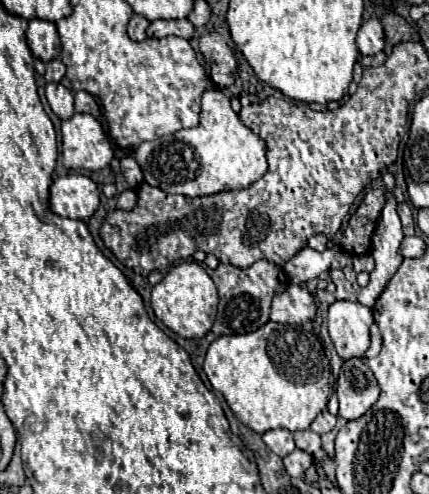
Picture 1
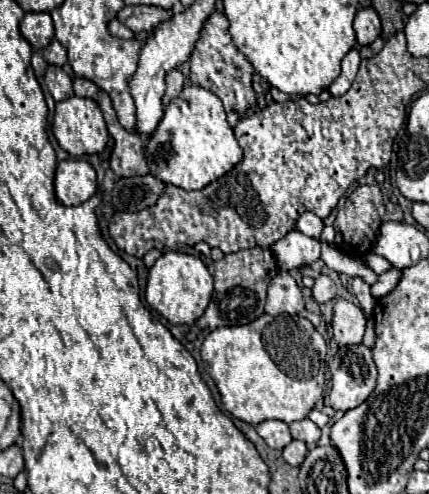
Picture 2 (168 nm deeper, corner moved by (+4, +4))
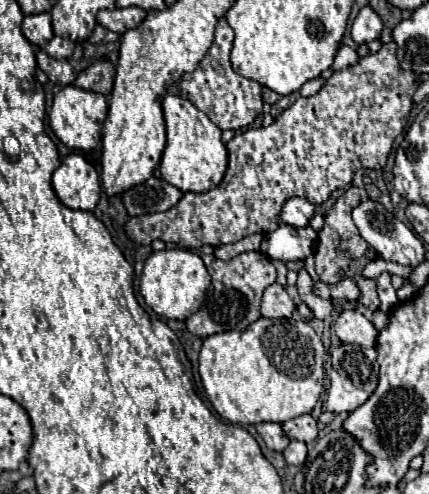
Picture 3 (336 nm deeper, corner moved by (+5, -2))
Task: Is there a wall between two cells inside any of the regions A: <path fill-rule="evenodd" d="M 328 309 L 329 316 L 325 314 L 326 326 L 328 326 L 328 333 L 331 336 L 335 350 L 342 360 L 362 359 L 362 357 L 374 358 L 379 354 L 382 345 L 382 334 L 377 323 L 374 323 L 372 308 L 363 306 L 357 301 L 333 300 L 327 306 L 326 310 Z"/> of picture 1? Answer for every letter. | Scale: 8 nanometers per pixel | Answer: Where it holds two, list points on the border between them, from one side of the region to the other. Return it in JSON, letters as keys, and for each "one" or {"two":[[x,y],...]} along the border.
{"A":{"two":[[374,323],[369,327],[369,344],[364,351],[364,356]]}}

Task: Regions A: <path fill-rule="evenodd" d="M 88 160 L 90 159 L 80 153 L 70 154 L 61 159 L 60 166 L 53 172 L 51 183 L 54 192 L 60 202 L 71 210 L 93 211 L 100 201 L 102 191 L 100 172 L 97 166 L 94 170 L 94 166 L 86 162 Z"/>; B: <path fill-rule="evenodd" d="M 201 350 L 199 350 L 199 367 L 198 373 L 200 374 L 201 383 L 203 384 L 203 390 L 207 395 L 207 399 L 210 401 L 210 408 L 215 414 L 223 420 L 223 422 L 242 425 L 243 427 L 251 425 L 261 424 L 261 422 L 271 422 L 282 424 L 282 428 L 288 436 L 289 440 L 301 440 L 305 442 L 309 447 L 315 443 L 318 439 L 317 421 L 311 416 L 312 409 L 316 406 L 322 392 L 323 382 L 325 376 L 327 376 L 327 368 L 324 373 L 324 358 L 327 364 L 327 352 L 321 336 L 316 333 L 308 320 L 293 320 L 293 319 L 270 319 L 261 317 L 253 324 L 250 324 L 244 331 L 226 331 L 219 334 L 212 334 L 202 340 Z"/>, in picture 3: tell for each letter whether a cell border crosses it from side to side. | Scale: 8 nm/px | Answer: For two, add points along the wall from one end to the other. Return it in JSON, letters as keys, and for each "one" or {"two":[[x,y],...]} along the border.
{"A":"one","B":{"two":[[310,414],[298,415],[282,424]]}}

